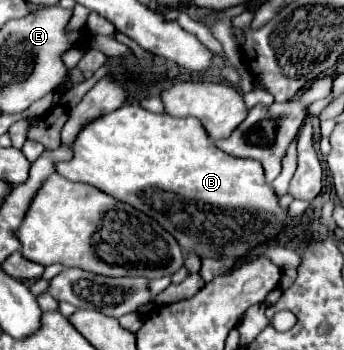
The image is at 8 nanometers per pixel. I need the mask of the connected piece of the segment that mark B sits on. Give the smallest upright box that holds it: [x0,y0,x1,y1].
[56,103,292,281]

